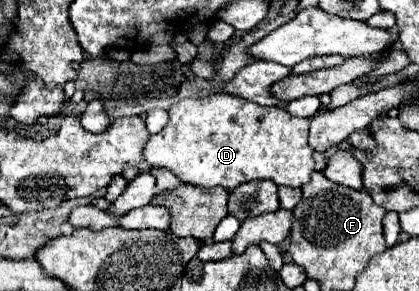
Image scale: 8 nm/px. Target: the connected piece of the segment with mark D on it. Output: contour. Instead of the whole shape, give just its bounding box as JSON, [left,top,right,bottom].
[143,92,315,190]

